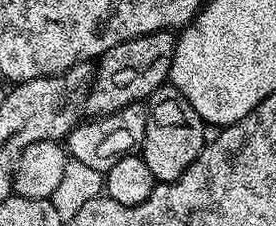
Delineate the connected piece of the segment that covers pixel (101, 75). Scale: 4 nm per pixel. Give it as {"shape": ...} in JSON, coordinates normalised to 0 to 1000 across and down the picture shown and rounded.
{"shape":[[[587,133],[475,168],[384,230],[348,270],[337,372],[308,420],[304,491],[348,522],[446,487],[446,469],[536,447],[543,416],[612,354],[638,199],[641,159],[623,137]]]}

